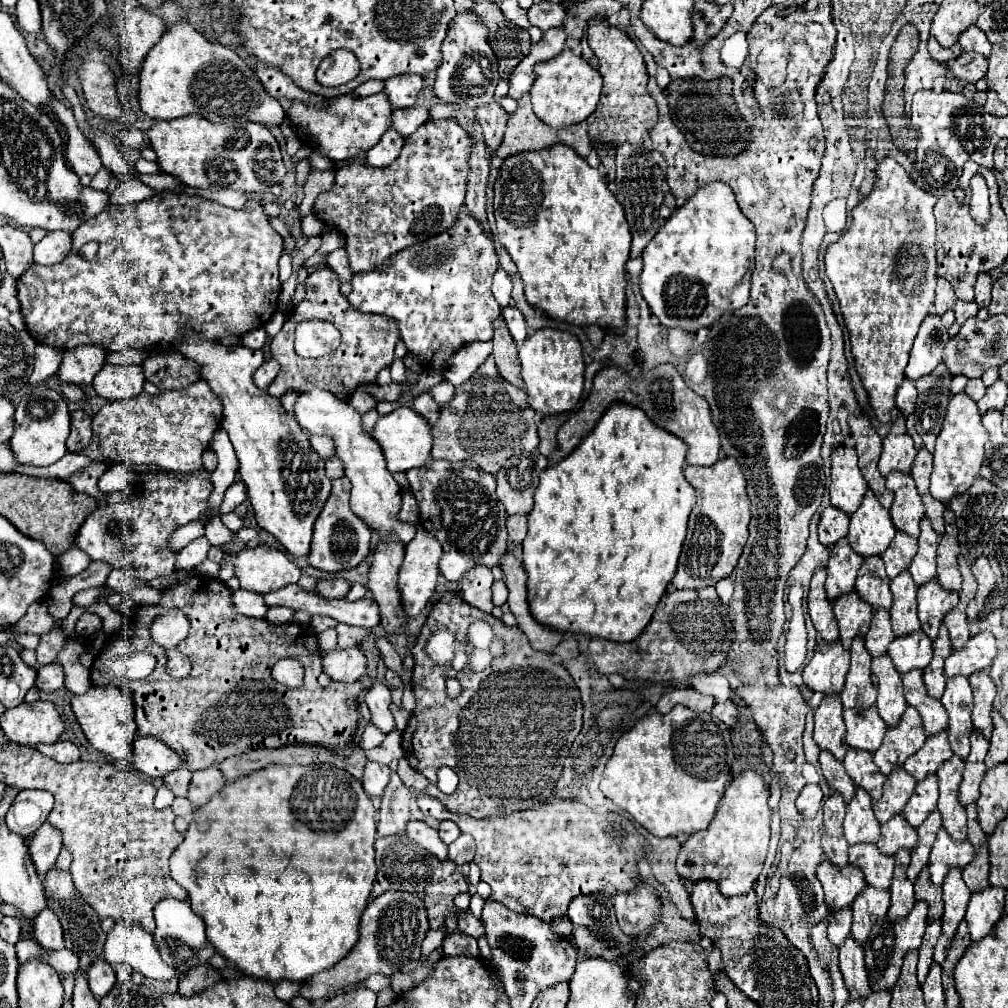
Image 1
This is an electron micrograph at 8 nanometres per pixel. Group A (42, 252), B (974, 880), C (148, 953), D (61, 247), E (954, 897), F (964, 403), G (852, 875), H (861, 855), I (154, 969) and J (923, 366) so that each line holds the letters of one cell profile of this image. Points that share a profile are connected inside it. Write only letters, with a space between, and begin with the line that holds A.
A D
B
C I
E
F
G
H
J

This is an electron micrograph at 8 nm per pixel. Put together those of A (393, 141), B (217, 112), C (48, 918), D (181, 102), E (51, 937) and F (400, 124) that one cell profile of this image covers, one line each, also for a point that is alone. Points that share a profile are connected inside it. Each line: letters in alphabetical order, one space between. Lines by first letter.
A
B D
C E
F

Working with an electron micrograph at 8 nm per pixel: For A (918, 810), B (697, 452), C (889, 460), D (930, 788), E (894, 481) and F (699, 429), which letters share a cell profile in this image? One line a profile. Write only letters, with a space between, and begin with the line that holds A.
A D
B F
C
E

